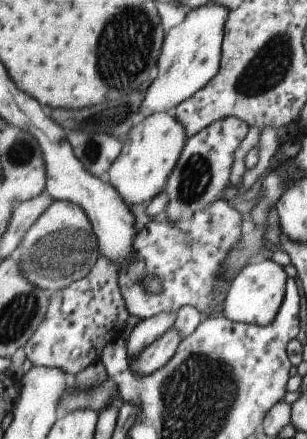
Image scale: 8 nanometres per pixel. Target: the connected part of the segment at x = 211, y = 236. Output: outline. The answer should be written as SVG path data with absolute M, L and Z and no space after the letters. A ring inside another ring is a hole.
M221 199L197 210L189 227L179 229L166 218L146 223L134 237L133 259L119 274L128 314L145 319L158 313L174 313L181 306L190 305L203 318L222 316L222 302L229 282L219 279L217 273L220 263L239 241L244 225L238 211ZM150 276L161 282L162 290L158 294L146 292L140 283Z

